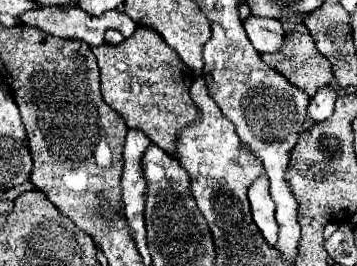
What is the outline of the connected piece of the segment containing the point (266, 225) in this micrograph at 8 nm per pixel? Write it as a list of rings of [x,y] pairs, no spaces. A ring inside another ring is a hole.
[[[259,176],[251,186],[249,186],[249,202],[251,202],[251,214],[253,220],[257,224],[257,228],[261,230],[263,238],[275,246],[277,242],[277,222],[275,222],[275,202],[271,200],[269,194],[269,180],[263,176]]]

